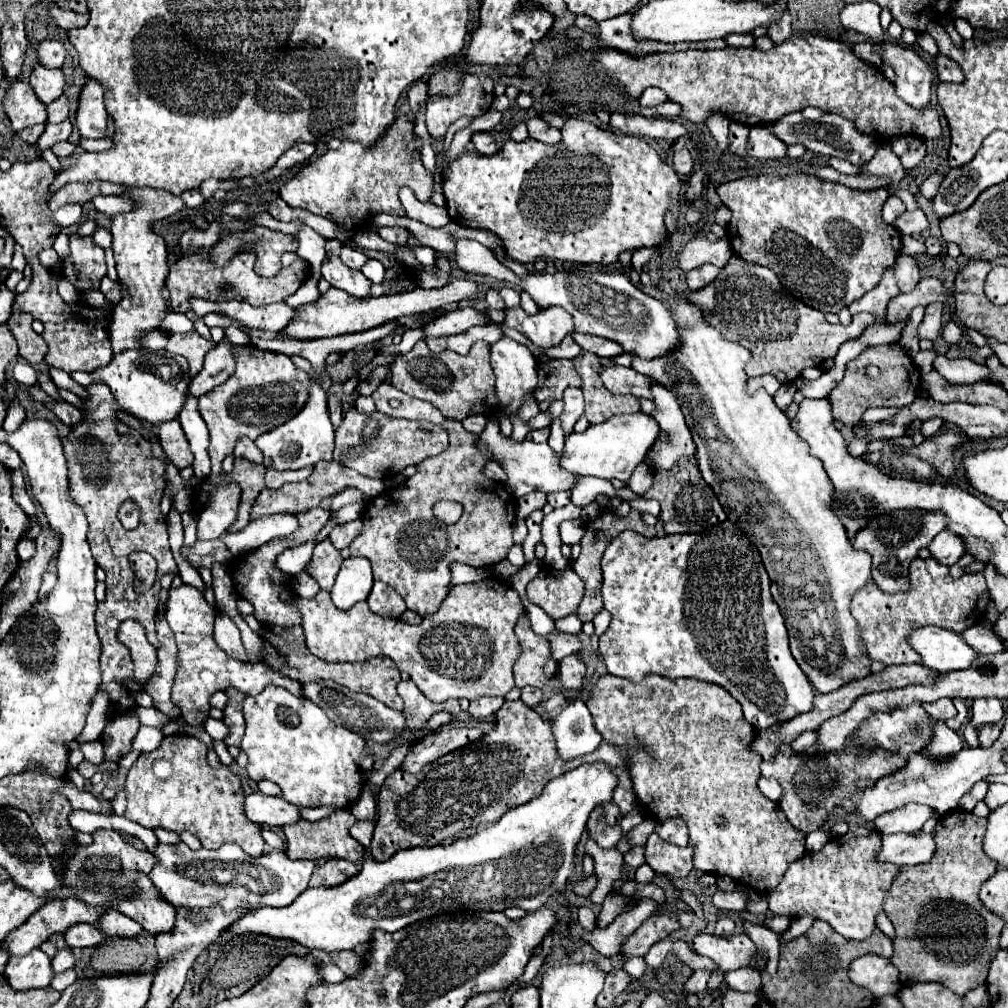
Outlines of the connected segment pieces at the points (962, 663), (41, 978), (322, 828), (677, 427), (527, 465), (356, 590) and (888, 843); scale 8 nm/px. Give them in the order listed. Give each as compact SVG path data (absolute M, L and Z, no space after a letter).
M933 625L917 629L911 633L909 641L911 647L923 657L923 665L941 673L969 669L979 657L979 653L967 645L959 633Z
M33 949L27 955L11 955L5 977L13 989L47 987L53 979L51 959L41 949Z
M333 813L321 821L297 821L295 825L287 825L283 827L283 835L287 839L287 857L289 859L327 859L327 857L335 857L335 859L347 859L353 863L359 863L365 855L365 847L351 837L349 829L351 825L355 825L357 819L351 813Z
M653 383L653 403L657 409L651 415L657 419L661 435L649 451L647 461L653 467L671 469L671 463L675 463L681 455L695 455L695 443L671 391L663 389L659 383Z
M487 423L485 431L481 433L481 445L487 445L491 449L491 459L499 461L507 473L507 485L509 491L515 497L527 495L531 491L543 491L543 493L551 493L551 491L569 491L573 489L577 475L569 473L567 469L561 467L561 453L555 453L547 443L533 443L533 441L521 441L515 443L507 437L501 435L499 431L499 423Z
M349 557L343 561L331 589L331 601L337 609L345 611L359 601L365 601L373 587L373 573L367 559Z
M936 818L929 819L917 835L913 833L883 835L879 859L891 861L897 865L919 865L919 863L931 861L935 853L933 829L937 821Z

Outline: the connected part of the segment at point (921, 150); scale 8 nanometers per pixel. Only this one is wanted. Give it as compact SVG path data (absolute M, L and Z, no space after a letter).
M923 143L921 147L911 149L911 151L903 153L903 155L901 155L901 161L903 161L905 165L911 165L911 169L913 169L913 167L917 167L917 165L923 161L923 157L925 157L925 155L927 155L927 145Z

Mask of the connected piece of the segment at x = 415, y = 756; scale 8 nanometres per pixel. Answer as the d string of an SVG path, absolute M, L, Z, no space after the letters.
M451 727L441 733L429 733L417 745L411 747L401 769L409 771L409 773L419 773L427 763L437 761L439 757L443 757L455 749L461 749L463 745L475 743L483 735L485 735L485 731L481 731L477 727Z

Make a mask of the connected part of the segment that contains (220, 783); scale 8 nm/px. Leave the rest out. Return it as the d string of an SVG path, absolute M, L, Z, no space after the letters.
M185 733L169 735L159 749L139 755L127 775L125 817L147 829L185 829L197 835L205 849L219 849L223 843L237 843L251 857L263 855L265 841L261 837L261 827L245 817L245 793L239 777L229 769L209 767L205 757L205 743Z

